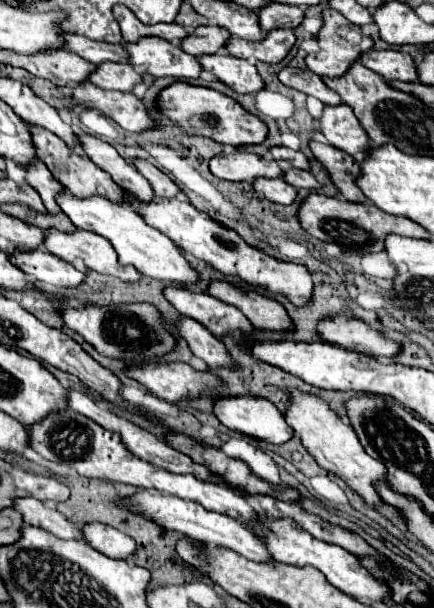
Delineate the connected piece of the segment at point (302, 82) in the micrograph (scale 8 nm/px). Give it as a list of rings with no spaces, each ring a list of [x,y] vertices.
[[[286,66],[286,68],[280,70],[278,78],[280,78],[280,82],[284,86],[290,86],[294,90],[300,90],[300,92],[304,92],[308,96],[314,96],[314,98],[322,100],[324,106],[338,106],[338,104],[342,104],[342,98],[334,90],[330,90],[322,82],[320,76],[316,76],[310,70],[298,70],[298,68]]]

